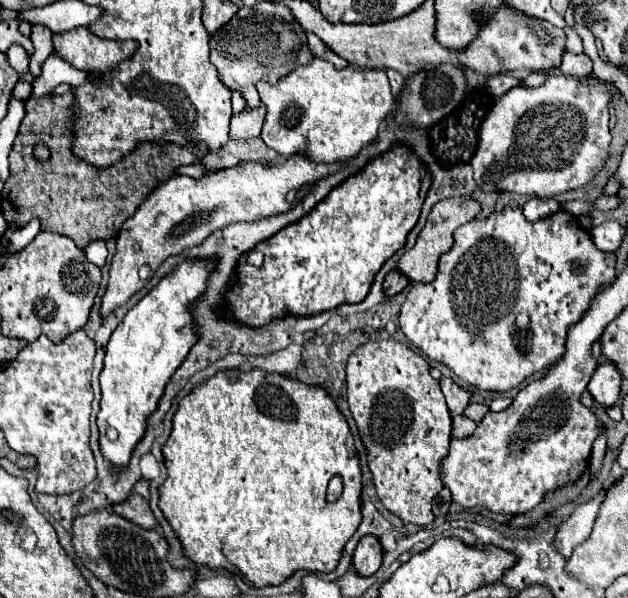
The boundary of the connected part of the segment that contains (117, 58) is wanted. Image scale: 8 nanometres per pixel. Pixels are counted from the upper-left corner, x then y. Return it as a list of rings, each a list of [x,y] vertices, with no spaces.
[[[85,27],[53,35],[55,51],[81,71],[109,71],[135,53],[135,41],[109,41],[91,35]]]

